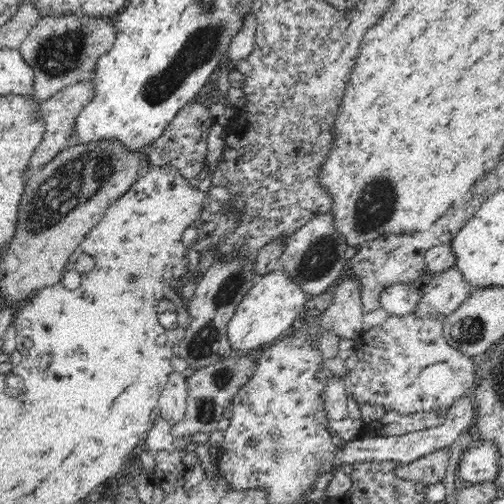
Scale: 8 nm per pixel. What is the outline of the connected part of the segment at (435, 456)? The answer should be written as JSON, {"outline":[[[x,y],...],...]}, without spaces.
{"outline":[[[444,446],[440,450],[434,450],[426,456],[420,457],[410,463],[396,468],[398,476],[408,480],[424,481],[425,486],[435,482],[442,482],[448,462],[450,462],[451,446]]]}

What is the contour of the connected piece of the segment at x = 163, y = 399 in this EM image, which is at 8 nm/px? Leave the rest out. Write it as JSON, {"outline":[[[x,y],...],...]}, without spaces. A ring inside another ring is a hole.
{"outline":[[[174,371],[168,383],[162,389],[160,396],[160,417],[171,422],[171,425],[181,422],[186,415],[189,387],[187,374]]]}

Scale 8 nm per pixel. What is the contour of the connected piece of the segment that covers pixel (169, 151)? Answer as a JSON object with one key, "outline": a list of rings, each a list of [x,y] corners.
{"outline":[[[195,101],[186,104],[186,107],[180,110],[171,124],[168,124],[164,134],[148,145],[146,154],[149,157],[149,162],[155,165],[172,163],[187,179],[197,176],[198,172],[206,166],[205,156],[208,153],[206,138],[208,129],[214,123],[216,123],[216,119],[207,107]]]}

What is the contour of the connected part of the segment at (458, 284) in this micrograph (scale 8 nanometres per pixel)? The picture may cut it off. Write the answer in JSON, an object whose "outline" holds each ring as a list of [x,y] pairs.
{"outline":[[[458,265],[442,269],[420,284],[422,296],[414,313],[418,317],[434,313],[442,318],[454,312],[474,290]]]}

